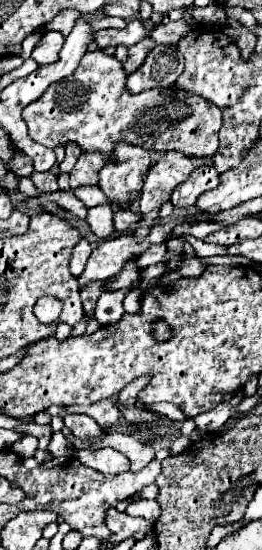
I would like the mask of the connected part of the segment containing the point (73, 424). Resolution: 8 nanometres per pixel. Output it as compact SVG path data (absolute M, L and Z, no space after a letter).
M68 413L64 415L64 425L76 435L76 437L104 437L104 431L98 427L98 423L88 417L88 415L80 415L80 413Z

